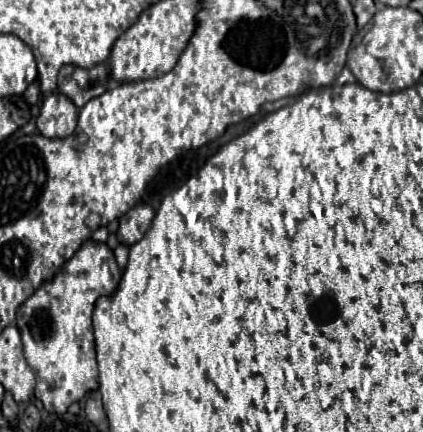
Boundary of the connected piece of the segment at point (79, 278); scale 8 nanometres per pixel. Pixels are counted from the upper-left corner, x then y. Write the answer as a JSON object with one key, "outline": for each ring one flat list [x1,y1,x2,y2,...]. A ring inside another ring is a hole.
{"outline":[[88,239,88,241,84,241,84,245,74,253,74,257,68,259,68,261,58,269,58,273,56,273,50,281,44,281,44,283,24,301,24,305,20,305,20,309,18,309,18,313,16,313,16,327,18,327,20,337,22,337,22,343,24,343,24,357,26,357,28,365,36,371,36,379,38,379,38,383,36,383,36,399,40,399,40,401,44,403,44,409,46,409,46,411,50,411,50,413,66,413,72,403,82,401,88,393,92,393,92,391,98,389,98,365,96,365,96,349,94,349,94,333,92,333,92,311,94,311,94,301,96,301,98,297,102,297,102,293,112,293,112,291,114,291,114,285,118,285,120,277,122,277,122,273,120,273,118,265,116,265,114,251,112,251,106,243,98,243,98,241]]}

